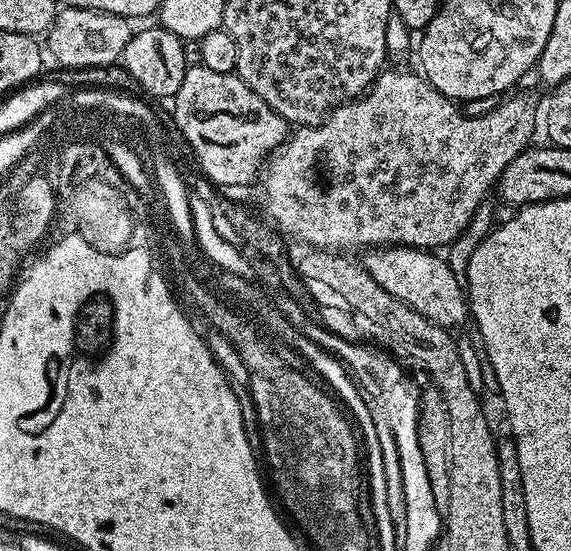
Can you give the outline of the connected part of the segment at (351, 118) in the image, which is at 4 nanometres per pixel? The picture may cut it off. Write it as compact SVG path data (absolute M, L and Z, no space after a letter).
M382 68L373 84L361 96L354 101L348 101L338 109L333 109L320 125L302 125L294 128L285 138L285 142L269 154L259 177L259 186L261 185L261 193L265 196L265 209L273 216L272 224L282 234L290 238L298 237L299 240L309 244L306 246L316 247L321 251L349 251L345 249L369 251L374 247L386 245L409 245L412 249L440 250L440 245L449 245L453 240L456 242L460 238L461 233L471 223L475 209L479 207L481 201L490 196L489 188L492 185L494 188L498 184L501 172L505 170L507 163L511 163L515 155L530 148L532 141L529 140L532 139L536 129L538 132L539 105L537 109L537 101L529 93L514 92L509 95L514 97L506 96L504 98L506 101L502 105L495 106L490 113L485 113L482 117L464 117L457 110L460 108L443 96L434 85L429 84L420 72L408 73L405 69L389 68Z

